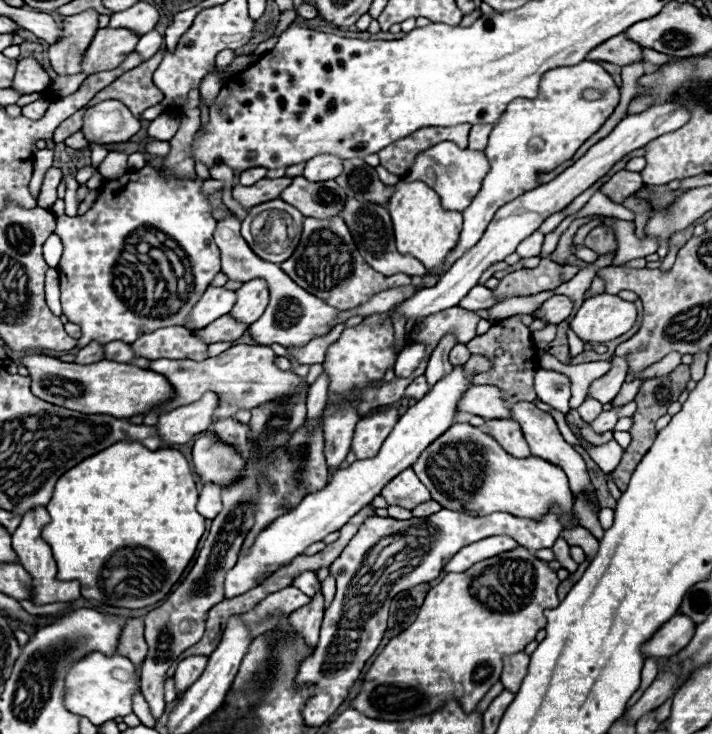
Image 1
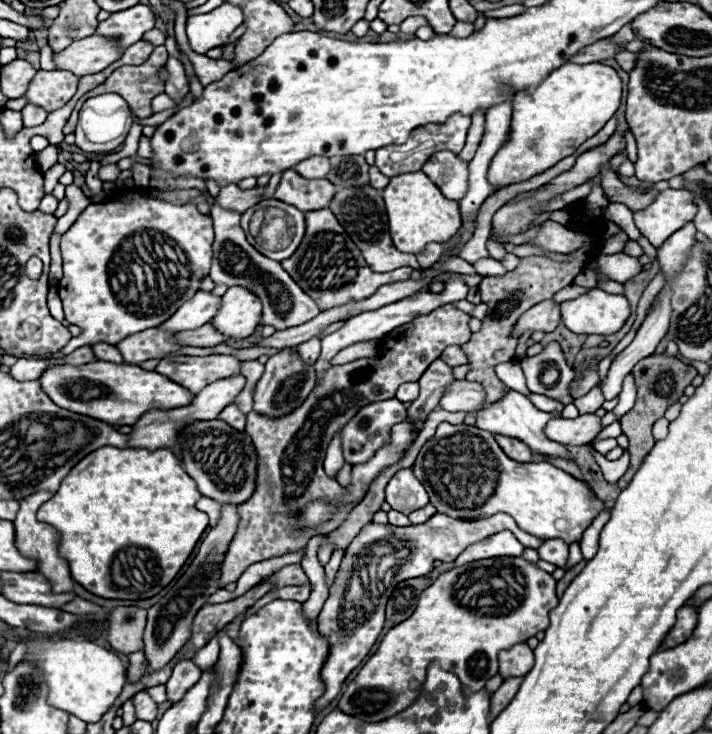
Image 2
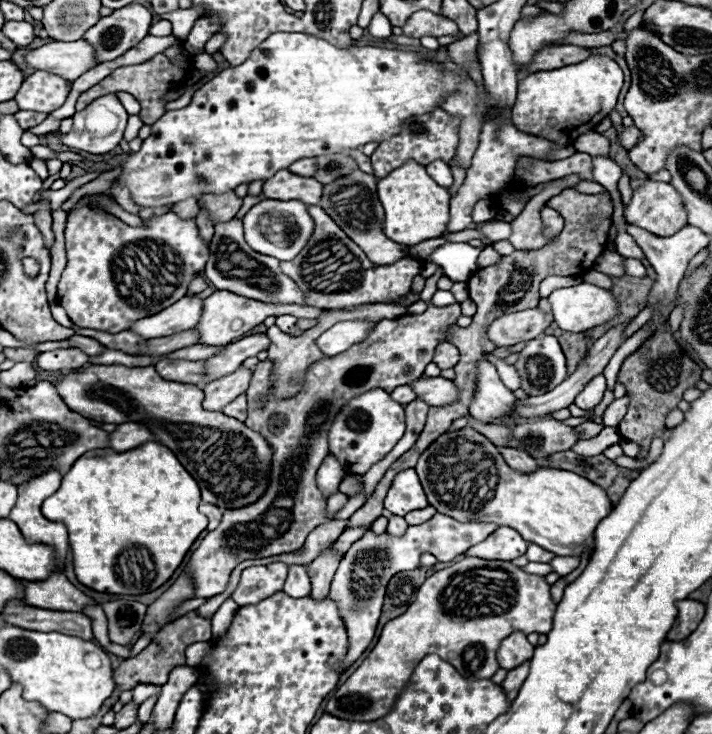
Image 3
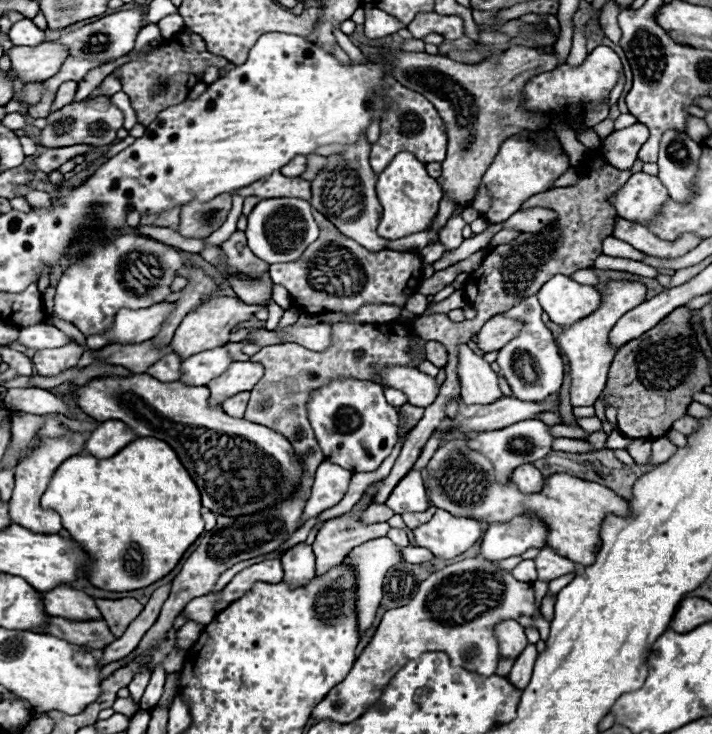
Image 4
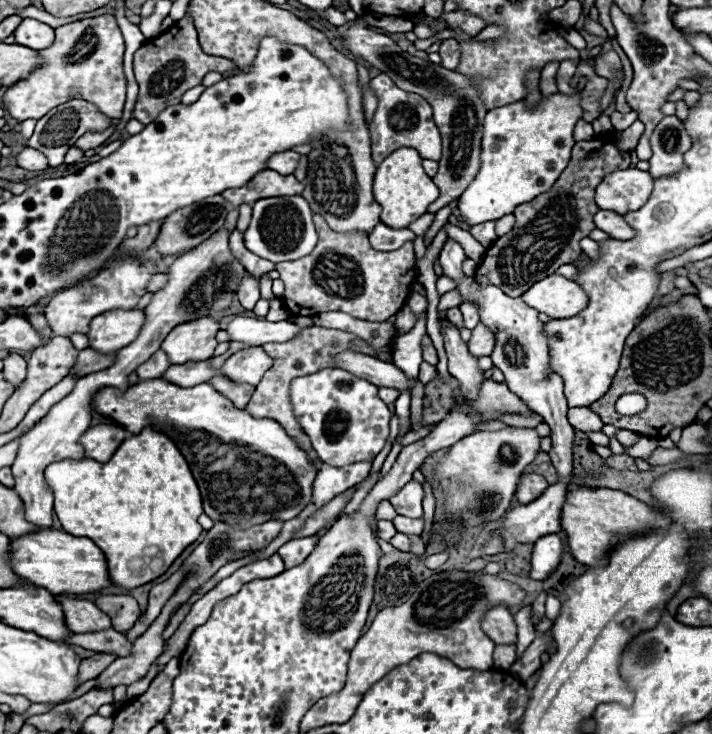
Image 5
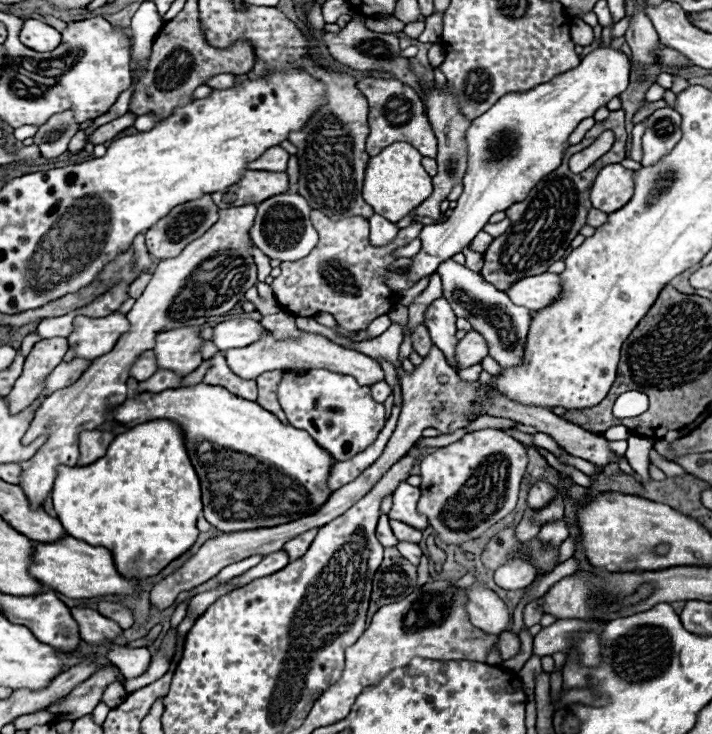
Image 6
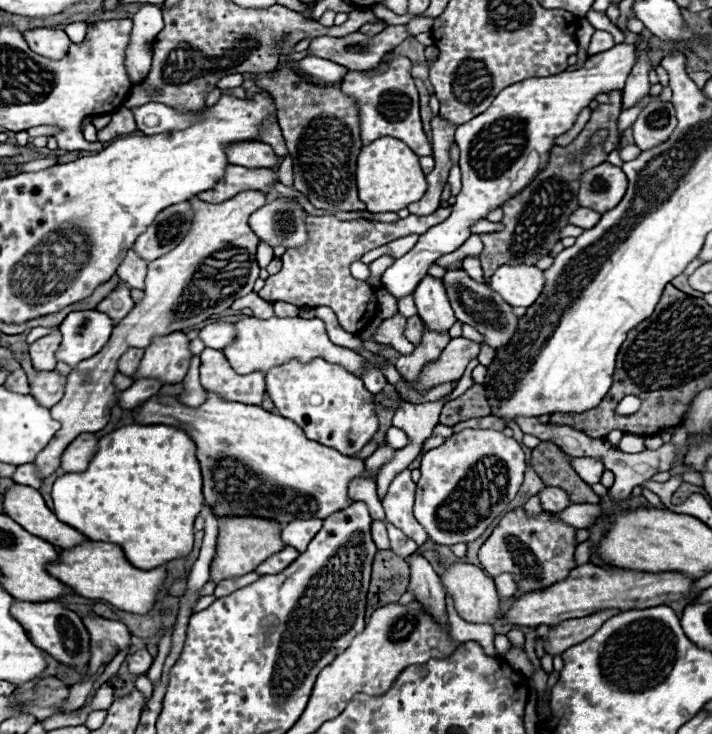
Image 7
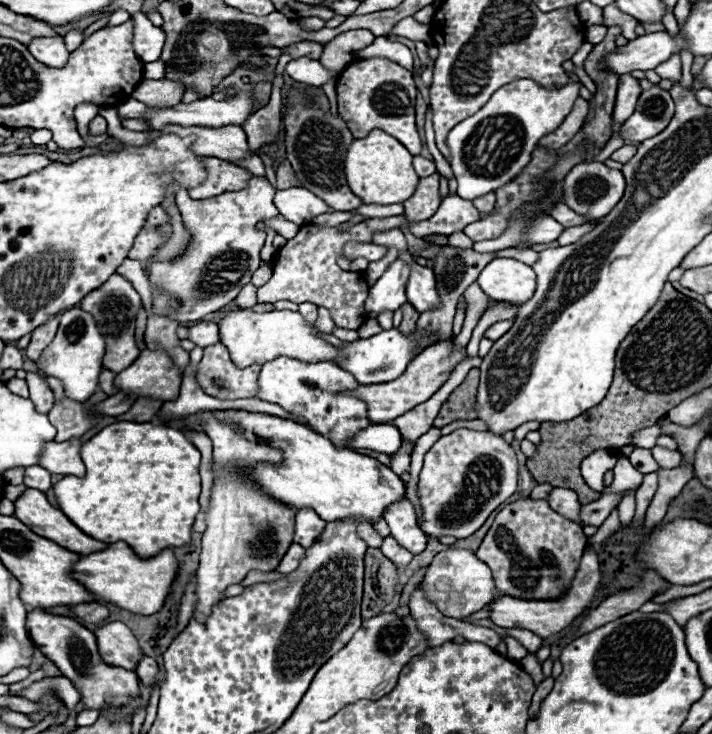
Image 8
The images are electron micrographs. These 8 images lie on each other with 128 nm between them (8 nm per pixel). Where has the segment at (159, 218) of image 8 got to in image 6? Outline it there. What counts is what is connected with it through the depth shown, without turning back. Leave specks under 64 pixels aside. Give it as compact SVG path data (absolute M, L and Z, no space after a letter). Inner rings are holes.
M202 196L198 200L180 204L176 208L172 208L172 212L164 218L160 218L144 236L146 236L146 246L152 258L162 260L162 258L172 258L176 254L180 254L180 250L190 244L192 240L196 240L198 236L202 236L214 222L218 220L218 206L212 204L210 196Z

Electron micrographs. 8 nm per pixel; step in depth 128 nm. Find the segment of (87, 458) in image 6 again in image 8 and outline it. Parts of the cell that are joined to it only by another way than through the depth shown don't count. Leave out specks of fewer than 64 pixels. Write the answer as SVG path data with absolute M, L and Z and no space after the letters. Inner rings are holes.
M78 438L68 442L48 442L40 454L40 466L50 474L84 476L86 470L80 460L80 446L82 442Z

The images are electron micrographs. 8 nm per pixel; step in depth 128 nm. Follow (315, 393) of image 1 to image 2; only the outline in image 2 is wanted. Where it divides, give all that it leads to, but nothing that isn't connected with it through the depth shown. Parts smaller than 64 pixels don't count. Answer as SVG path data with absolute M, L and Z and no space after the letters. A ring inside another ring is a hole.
M448 280L444 282L444 290L440 294L434 294L434 292L426 292L426 294L418 294L416 298L402 298L398 302L392 302L392 304L386 304L378 310L372 310L372 312L362 312L358 316L352 316L344 322L344 326L332 334L326 334L322 336L322 354L316 362L316 374L318 378L324 376L324 370L330 366L330 358L336 356L340 350L352 346L352 344L358 344L358 342L368 342L368 340L376 340L376 338L382 338L386 336L392 328L398 328L400 324L406 324L408 320L416 318L416 316L422 316L422 314L428 314L432 312L434 308L438 306L444 306L444 304L450 304L450 302L456 302L456 300L464 300L466 294L468 294L468 286L462 282L462 280Z

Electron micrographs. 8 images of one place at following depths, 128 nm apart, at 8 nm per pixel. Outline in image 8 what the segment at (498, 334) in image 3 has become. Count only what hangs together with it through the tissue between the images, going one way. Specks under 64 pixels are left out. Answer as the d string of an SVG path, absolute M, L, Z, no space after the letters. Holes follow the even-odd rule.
M438 342L438 344L434 344L434 346L428 346L424 352L420 352L420 354L408 364L406 372L404 372L402 376L398 376L396 380L392 380L392 382L388 382L388 384L358 386L358 388L354 388L354 390L348 392L348 394L352 394L352 396L356 396L356 398L360 398L360 400L366 402L366 406L368 406L368 420L370 420L372 424L392 422L396 416L402 416L404 412L408 412L408 408L414 408L416 404L422 404L424 400L428 400L428 396L432 396L432 394L448 380L448 376L450 376L450 372L454 370L454 366L466 356L466 350L454 350L452 346L454 346L452 342Z

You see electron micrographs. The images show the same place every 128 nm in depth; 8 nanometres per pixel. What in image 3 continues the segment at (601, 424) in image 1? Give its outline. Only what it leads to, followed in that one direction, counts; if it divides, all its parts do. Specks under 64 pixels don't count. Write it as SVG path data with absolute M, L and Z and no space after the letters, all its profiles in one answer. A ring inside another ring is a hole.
M538 420L524 422L512 428L512 438L522 442L530 456L534 454L556 454L562 450L570 450L570 446L578 440L570 426L560 420Z

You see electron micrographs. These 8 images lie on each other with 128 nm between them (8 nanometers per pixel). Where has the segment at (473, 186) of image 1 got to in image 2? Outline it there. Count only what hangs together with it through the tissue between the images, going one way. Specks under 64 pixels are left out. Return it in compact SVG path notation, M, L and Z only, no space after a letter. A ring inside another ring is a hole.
M442 150L436 152L422 168L430 180L442 190L450 200L460 200L468 188L468 164L460 162L456 154Z

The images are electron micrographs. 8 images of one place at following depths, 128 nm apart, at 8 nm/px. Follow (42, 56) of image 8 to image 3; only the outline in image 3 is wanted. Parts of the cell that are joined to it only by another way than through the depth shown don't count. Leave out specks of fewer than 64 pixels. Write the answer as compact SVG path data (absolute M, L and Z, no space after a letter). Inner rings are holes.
M6 22L2 32L16 44L16 46L28 46L34 40L34 28L28 22Z

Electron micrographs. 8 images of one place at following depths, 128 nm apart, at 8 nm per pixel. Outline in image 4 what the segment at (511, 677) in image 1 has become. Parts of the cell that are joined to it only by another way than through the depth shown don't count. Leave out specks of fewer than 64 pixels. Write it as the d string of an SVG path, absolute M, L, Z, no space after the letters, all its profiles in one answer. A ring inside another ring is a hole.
M502 620L494 628L494 636L500 646L500 656L504 658L516 658L526 648L528 640L524 634L524 626L520 626L516 620Z

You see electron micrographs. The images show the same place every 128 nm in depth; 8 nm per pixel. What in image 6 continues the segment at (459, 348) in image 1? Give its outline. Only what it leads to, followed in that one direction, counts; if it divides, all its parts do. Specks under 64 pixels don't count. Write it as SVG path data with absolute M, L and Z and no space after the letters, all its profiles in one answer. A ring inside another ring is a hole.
M418 324L418 326L414 328L414 332L412 332L412 348L414 348L420 356L424 356L424 354L430 350L430 346L432 346L432 340L430 340L428 330L424 328L424 324Z

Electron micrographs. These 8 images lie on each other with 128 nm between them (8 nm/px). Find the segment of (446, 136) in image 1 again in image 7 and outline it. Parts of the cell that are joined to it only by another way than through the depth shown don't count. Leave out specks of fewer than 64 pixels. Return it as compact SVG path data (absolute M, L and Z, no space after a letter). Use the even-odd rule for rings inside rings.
M394 52L384 54L380 64L388 64L388 68L382 74L370 76L366 70L350 70L340 90L348 96L352 96L354 104L358 106L358 120L360 120L360 138L364 144L370 144L372 140L380 136L392 136L398 140L404 140L418 156L430 156L432 146L422 132L422 122L418 114L418 90L414 86L414 78L410 74L410 60L404 56L398 56Z

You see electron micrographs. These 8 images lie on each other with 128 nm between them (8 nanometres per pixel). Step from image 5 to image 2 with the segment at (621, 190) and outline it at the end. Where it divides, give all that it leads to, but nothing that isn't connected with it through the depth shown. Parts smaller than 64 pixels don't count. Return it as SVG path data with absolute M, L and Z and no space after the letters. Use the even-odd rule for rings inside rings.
M668 188L658 192L646 208L634 212L634 224L652 242L652 246L660 246L686 222L692 222L694 216L696 204L692 192Z

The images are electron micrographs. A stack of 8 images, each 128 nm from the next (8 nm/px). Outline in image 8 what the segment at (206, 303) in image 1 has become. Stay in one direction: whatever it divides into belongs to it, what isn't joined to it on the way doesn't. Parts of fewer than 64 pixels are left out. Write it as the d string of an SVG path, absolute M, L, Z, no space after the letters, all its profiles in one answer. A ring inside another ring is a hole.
M72 308L60 316L60 328L54 340L44 348L40 360L36 360L38 372L44 376L54 376L62 382L64 394L76 402L88 400L98 388L98 374L102 372L102 356L104 356L104 336L100 334L94 318L80 310Z

